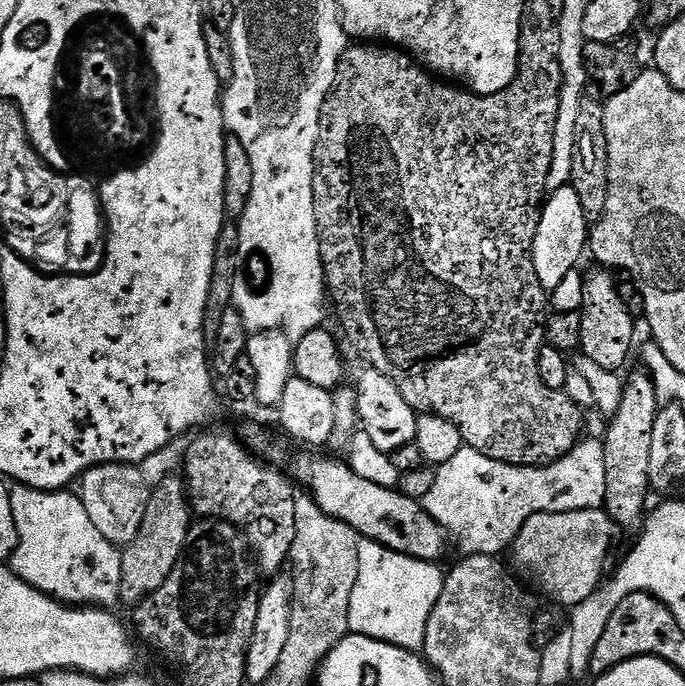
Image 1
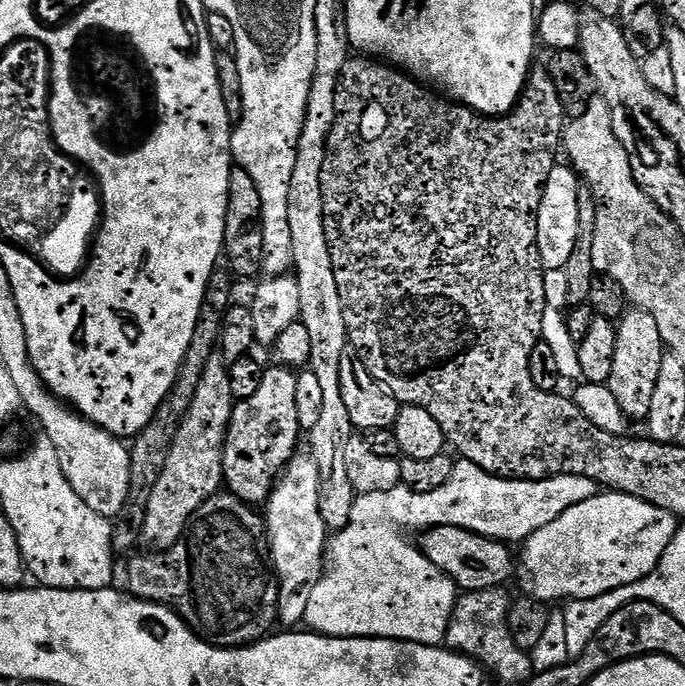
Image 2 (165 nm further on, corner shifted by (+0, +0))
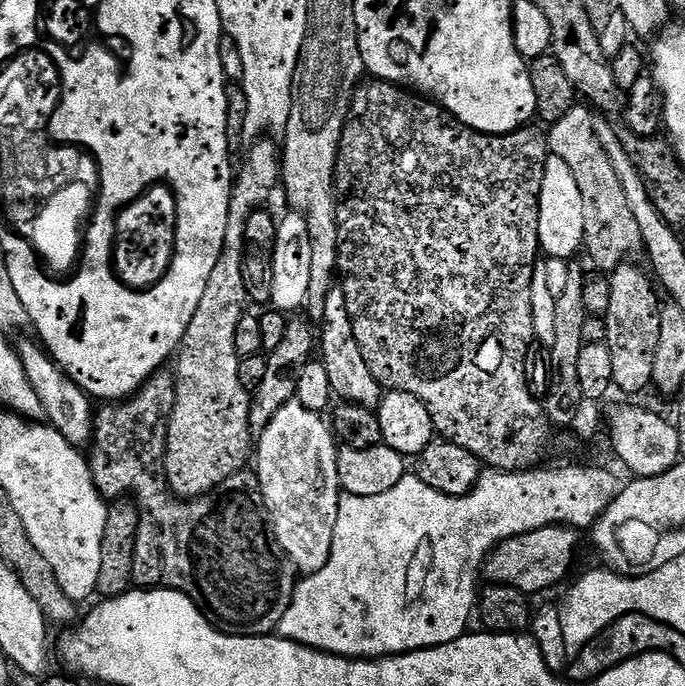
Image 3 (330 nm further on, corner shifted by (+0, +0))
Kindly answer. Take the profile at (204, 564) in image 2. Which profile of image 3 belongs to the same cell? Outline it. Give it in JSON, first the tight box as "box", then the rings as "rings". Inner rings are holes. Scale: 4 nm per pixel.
{"box":[90,370,298,636],"rings":[[[161,370],[155,372],[136,395],[119,402],[105,403],[101,407],[104,409],[101,412],[99,409],[94,416],[94,431],[90,441],[90,449],[92,448],[92,452],[90,451],[90,467],[92,469],[94,486],[100,492],[100,495],[104,497],[105,501],[115,502],[121,498],[131,498],[136,507],[140,509],[138,538],[134,546],[134,574],[132,579],[144,590],[149,588],[169,588],[175,592],[186,594],[186,598],[190,598],[198,606],[200,613],[219,632],[224,632],[228,636],[267,636],[275,633],[282,622],[282,614],[286,614],[286,610],[292,601],[292,595],[298,583],[298,573],[295,566],[288,561],[287,556],[284,555],[284,551],[276,543],[270,531],[270,524],[266,519],[264,510],[264,495],[260,489],[260,479],[257,478],[255,471],[245,470],[243,472],[235,472],[230,478],[226,478],[226,482],[218,485],[213,492],[208,492],[204,496],[197,496],[195,500],[182,500],[175,496],[172,493],[172,488],[168,485],[168,479],[164,473],[164,465],[162,463],[162,454],[166,450],[166,442],[168,441],[168,419],[174,410],[175,401],[175,375],[171,371]]]}

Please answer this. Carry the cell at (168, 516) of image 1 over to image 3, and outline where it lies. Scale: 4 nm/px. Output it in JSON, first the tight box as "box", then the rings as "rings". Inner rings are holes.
{"box":[162,139,282,500],"rings":[[[259,139],[243,157],[244,165],[239,165],[238,175],[232,186],[230,210],[226,222],[226,238],[224,249],[214,266],[214,274],[210,274],[210,282],[206,282],[206,294],[202,294],[202,302],[198,302],[198,310],[194,310],[194,318],[190,318],[190,326],[186,330],[184,340],[175,357],[174,375],[176,378],[176,401],[174,410],[168,419],[168,441],[162,454],[164,473],[172,493],[182,500],[195,500],[213,492],[226,478],[235,472],[243,472],[249,467],[254,456],[254,429],[250,422],[252,396],[242,386],[238,378],[238,366],[242,357],[236,352],[234,334],[238,330],[238,322],[246,315],[244,304],[249,303],[244,285],[244,235],[246,222],[252,213],[263,209],[272,191],[277,191],[282,180],[282,152],[279,147],[271,144],[271,139]]]}

